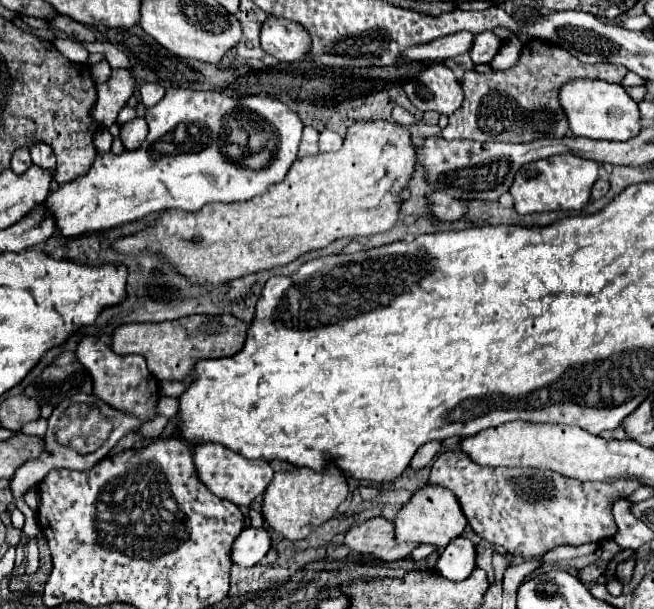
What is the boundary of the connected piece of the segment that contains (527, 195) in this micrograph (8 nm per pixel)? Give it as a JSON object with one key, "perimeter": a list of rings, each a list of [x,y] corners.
{"perimeter":[[[552,155],[548,159],[538,159],[534,163],[524,165],[510,187],[510,193],[514,197],[514,209],[520,215],[582,209],[590,199],[590,189],[596,179],[598,163],[594,163],[592,159],[582,159],[578,155]]]}

